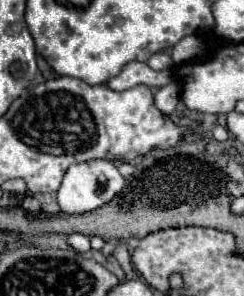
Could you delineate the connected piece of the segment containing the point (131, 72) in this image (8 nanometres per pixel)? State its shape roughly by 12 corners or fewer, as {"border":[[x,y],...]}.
{"border":[[128,62],[108,82],[110,90],[138,84],[162,88],[172,72],[156,72],[144,62]]}

